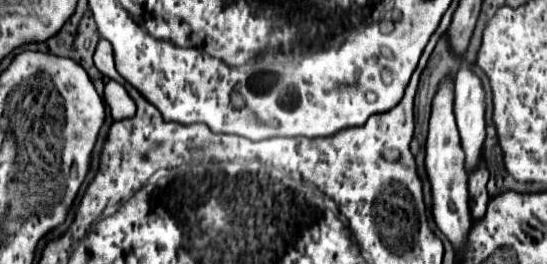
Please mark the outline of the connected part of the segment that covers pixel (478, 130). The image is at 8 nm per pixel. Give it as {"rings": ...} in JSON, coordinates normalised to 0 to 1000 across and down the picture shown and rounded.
{"rings":[[[843,254],[832,284],[832,443],[854,587],[850,633],[861,648],[887,534],[887,345],[879,299],[857,254]]]}

